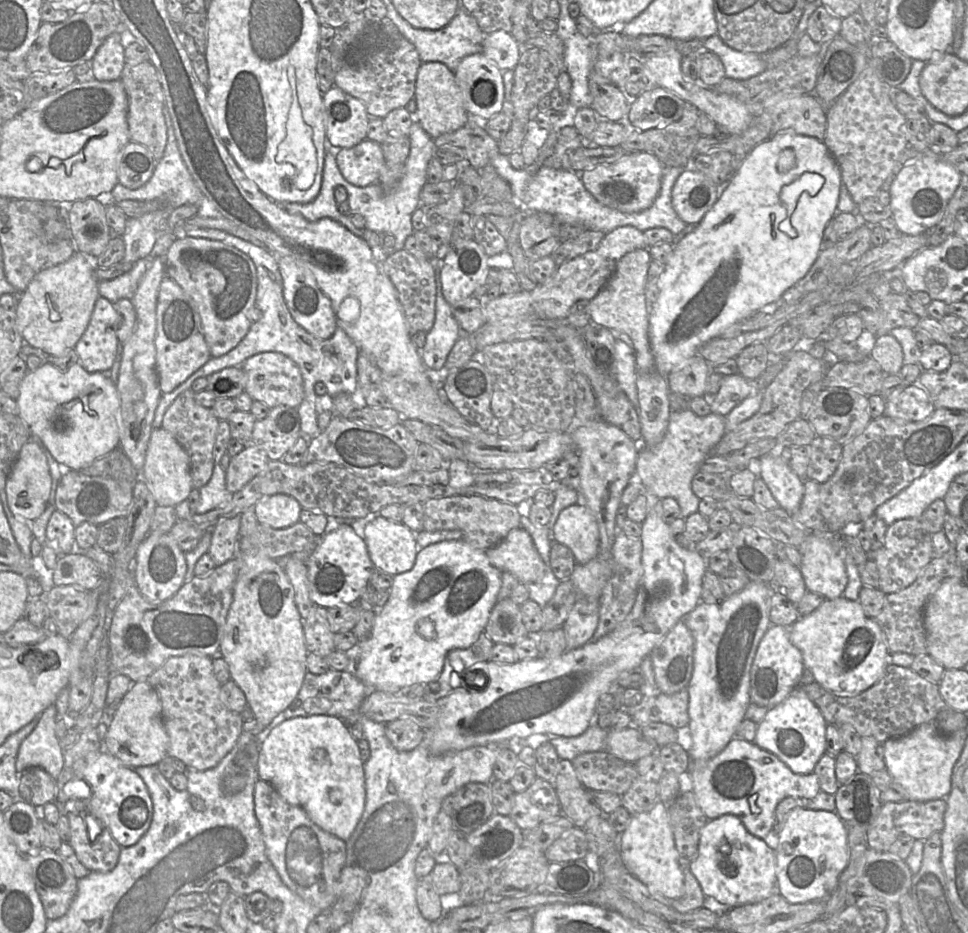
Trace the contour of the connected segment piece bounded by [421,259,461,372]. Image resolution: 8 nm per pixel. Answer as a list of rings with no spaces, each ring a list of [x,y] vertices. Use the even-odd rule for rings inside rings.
[[[443,259],[430,261],[435,269],[436,315],[434,325],[427,332],[426,343],[421,349],[421,358],[427,370],[439,372],[445,365],[455,342],[461,336],[461,328],[442,292],[441,269],[444,261]]]

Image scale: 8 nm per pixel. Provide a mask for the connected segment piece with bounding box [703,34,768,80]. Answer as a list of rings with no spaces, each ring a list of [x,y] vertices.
[[[717,34],[703,41],[703,50],[711,51],[719,56],[727,78],[746,80],[768,69],[761,55],[737,51],[725,44]]]

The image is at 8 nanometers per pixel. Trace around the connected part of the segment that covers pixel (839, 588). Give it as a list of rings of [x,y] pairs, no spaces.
[[[808,533],[805,541],[798,549],[801,553],[801,564],[799,568],[807,590],[819,594],[827,600],[833,600],[843,596],[848,583],[845,563],[832,549],[825,535]]]

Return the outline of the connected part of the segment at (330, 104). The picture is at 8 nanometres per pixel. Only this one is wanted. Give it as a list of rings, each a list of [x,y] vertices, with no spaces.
[[[335,85],[323,94],[326,138],[334,148],[351,148],[367,139],[368,115],[364,104]]]

